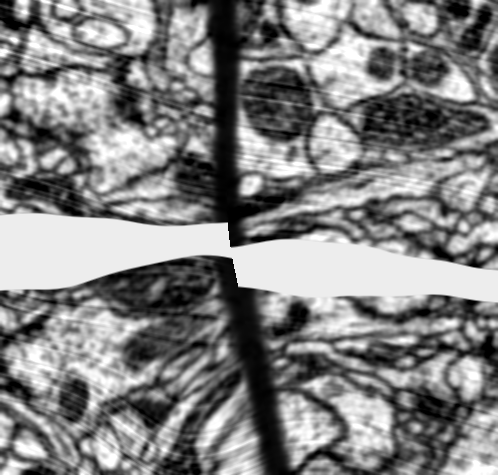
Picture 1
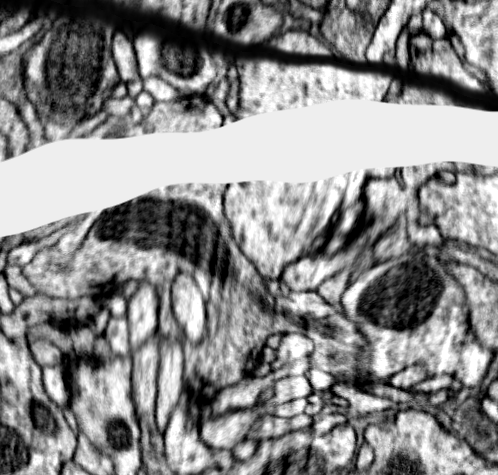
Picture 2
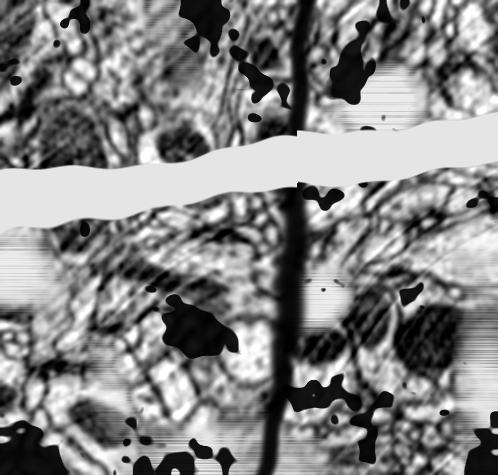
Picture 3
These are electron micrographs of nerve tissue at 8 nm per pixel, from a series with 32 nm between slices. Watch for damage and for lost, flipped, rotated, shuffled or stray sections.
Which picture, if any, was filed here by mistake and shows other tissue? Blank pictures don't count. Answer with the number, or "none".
1

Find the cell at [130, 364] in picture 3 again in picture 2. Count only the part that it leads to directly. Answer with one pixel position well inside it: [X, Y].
[117, 334]

